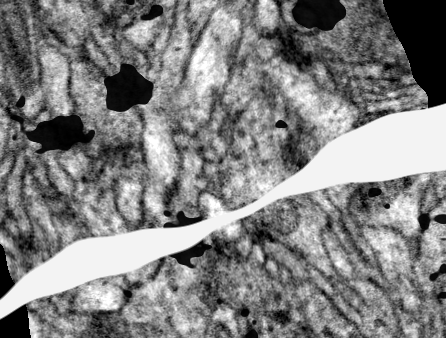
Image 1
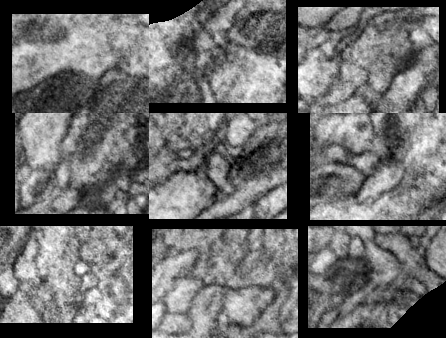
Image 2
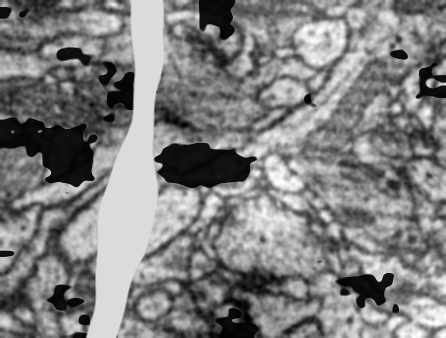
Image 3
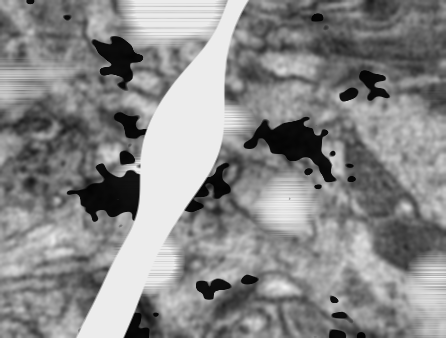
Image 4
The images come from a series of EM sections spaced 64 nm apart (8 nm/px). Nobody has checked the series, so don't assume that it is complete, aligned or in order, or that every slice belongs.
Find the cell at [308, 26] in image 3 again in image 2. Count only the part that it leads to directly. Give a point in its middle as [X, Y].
[241, 307]

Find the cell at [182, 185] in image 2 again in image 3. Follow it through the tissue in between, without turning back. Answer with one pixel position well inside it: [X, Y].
[169, 216]

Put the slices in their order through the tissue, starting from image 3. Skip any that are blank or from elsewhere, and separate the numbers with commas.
3, 1, 4, 2

